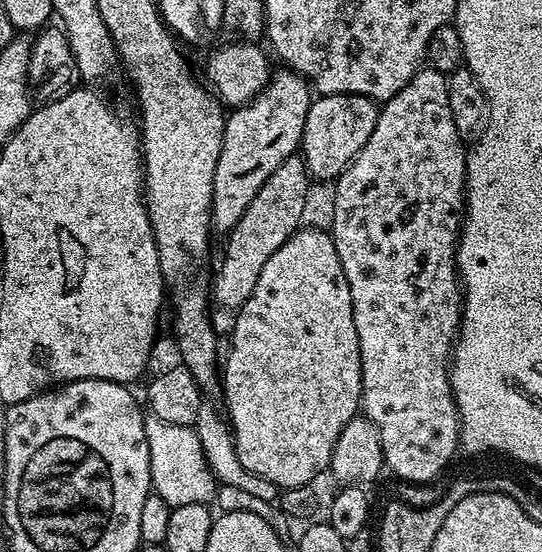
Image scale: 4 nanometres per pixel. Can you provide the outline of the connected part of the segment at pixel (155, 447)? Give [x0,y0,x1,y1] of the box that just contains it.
[146,415,216,507]

